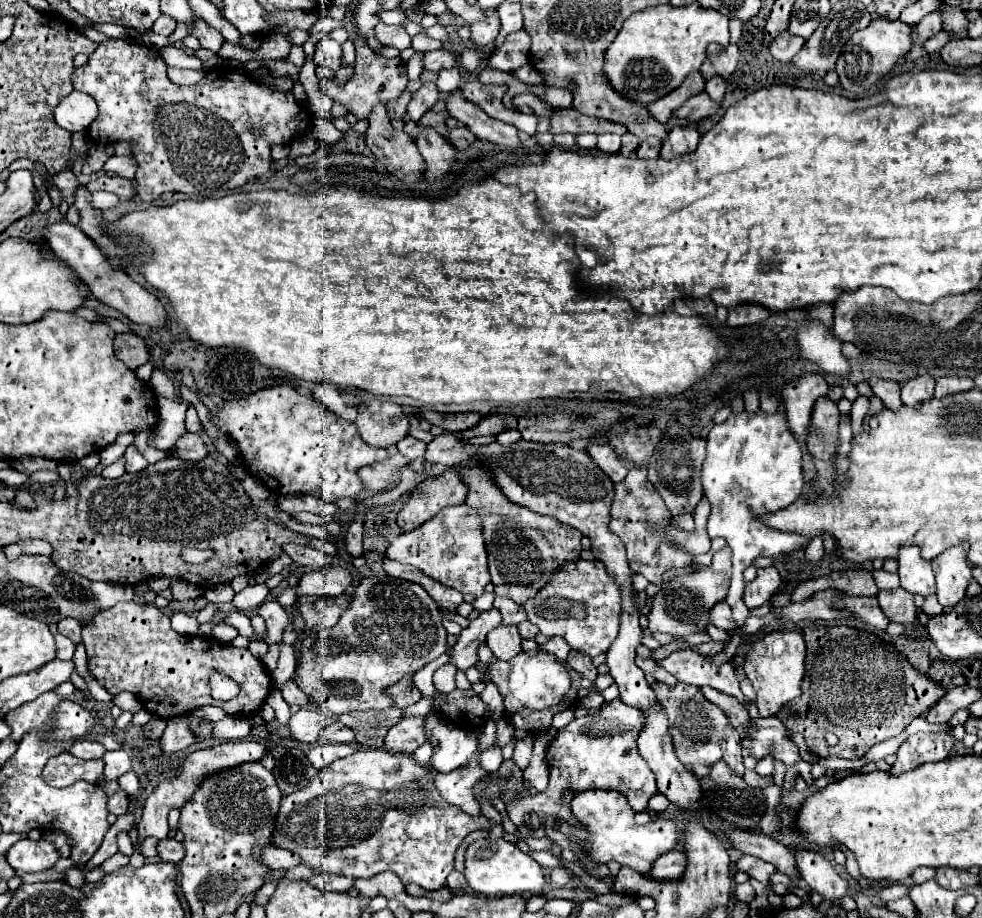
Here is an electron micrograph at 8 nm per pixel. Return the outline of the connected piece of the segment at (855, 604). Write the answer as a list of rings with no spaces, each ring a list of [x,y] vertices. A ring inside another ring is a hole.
[[[842,593],[842,599],[832,599],[830,605],[838,611],[850,611],[854,617],[872,629],[884,631],[888,627],[888,619],[884,619],[884,613],[878,607],[876,597],[860,597],[860,595],[850,595]]]

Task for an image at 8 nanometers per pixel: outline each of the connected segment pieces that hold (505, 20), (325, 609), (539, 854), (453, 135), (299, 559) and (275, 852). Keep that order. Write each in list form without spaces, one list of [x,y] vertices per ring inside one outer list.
[[[504,1],[498,7],[498,17],[502,23],[502,29],[496,37],[496,41],[492,43],[492,49],[500,47],[500,43],[504,43],[504,39],[512,33],[512,31],[520,31],[522,29],[522,13],[520,13],[520,3],[512,3],[512,1]]]
[[[338,595],[338,597],[316,601],[314,603],[314,609],[318,609],[324,615],[322,627],[332,627],[332,625],[338,623],[342,611],[348,609],[348,605],[350,605],[350,597],[348,595]]]
[[[534,851],[532,853],[532,857],[542,865],[542,867],[548,867],[548,869],[554,869],[554,867],[564,867],[562,863],[560,863],[560,859],[558,857],[554,857],[552,853],[544,853],[544,851]]]
[[[456,127],[456,129],[450,131],[450,143],[460,151],[468,149],[470,145],[474,145],[474,141],[476,141],[476,137],[466,127]]]
[[[288,543],[288,545],[284,545],[284,553],[288,553],[296,563],[300,563],[304,567],[310,567],[310,569],[324,569],[332,563],[330,555],[324,555],[310,545]]]
[[[264,847],[260,859],[270,867],[270,869],[290,869],[300,865],[300,857],[294,855],[294,851],[284,851],[278,847]]]

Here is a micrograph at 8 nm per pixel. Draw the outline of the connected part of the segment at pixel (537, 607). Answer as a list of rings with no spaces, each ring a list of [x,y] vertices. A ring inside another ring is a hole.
[[[574,561],[574,563],[568,563],[564,567],[560,567],[554,575],[556,579],[550,581],[544,589],[538,591],[536,597],[532,597],[532,611],[528,609],[528,619],[546,635],[546,637],[564,637],[566,643],[576,649],[576,651],[582,651],[590,657],[596,657],[600,653],[606,653],[608,647],[612,645],[612,641],[616,639],[618,635],[618,629],[620,629],[620,611],[622,611],[622,603],[620,603],[620,589],[618,585],[612,581],[612,577],[606,573],[606,567],[598,561]]]

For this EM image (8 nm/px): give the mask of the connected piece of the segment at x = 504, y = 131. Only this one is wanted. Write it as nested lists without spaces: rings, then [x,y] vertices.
[[[456,89],[454,93],[448,95],[446,109],[448,109],[450,117],[456,117],[460,123],[464,123],[480,141],[486,141],[492,145],[502,145],[510,151],[522,147],[518,129],[514,125],[488,117],[476,103],[466,101],[462,97],[460,89]]]

